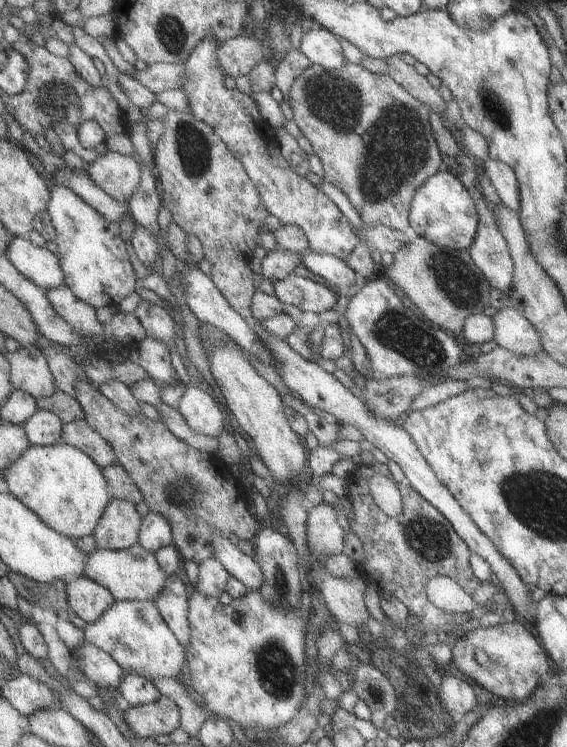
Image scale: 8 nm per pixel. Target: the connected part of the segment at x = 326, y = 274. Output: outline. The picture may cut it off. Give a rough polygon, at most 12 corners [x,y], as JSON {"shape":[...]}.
{"shape":[[314,254],[300,262],[312,274],[338,289],[362,282],[336,256]]}

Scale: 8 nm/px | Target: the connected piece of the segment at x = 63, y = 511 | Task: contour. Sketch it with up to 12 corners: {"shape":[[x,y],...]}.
{"shape":[[63,442],[31,445],[10,494],[73,540],[113,498],[100,466]]}

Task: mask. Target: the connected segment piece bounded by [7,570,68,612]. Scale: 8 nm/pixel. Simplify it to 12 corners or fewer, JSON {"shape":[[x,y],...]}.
{"shape":[[12,570],[18,595],[53,611],[68,606],[65,582],[35,582]]}

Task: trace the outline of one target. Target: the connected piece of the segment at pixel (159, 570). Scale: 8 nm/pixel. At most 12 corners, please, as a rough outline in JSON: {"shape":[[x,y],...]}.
{"shape":[[138,544],[96,549],[84,577],[115,601],[154,601],[172,575]]}

